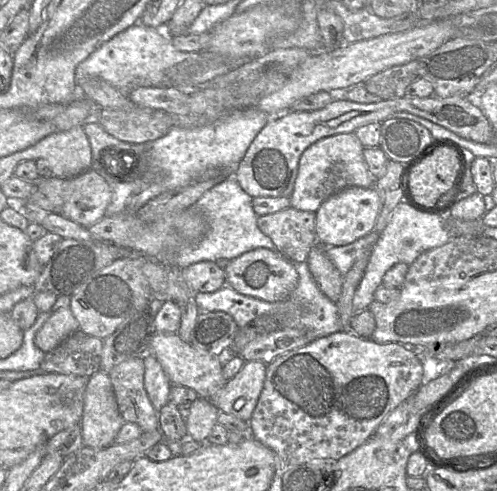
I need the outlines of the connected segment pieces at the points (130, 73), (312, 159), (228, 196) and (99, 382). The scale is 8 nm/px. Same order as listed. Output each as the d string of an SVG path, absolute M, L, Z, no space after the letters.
M136 23L102 44L76 67L77 83L88 77L100 77L114 87L131 90L138 86L172 86L175 74L187 66L190 55L199 52L185 52L177 49L166 26L153 28Z
M355 132L325 137L309 146L299 161L290 207L315 213L324 201L346 188L374 187L376 179L365 163L364 148Z
M235 177L225 178L207 190L193 205L206 219L206 233L196 243L182 248L174 257L174 265L185 268L202 261L214 263L219 259L230 261L257 248L277 251L273 241L258 227L258 216L253 209L253 199L241 188Z
M101 370L95 372L89 378L84 395L80 422L83 446L109 447L124 424L109 374Z

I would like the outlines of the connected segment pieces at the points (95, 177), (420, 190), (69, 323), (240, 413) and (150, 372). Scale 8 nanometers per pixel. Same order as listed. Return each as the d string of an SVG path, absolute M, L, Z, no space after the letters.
M94 169L69 178L61 215L88 228L106 215L112 191Z
M440 145L410 170L411 195L426 206L444 202L455 187L458 169L457 152L450 145Z
M70 308L53 312L35 335L34 342L45 353L52 351L72 333L79 330L79 323Z
M248 361L238 374L209 399L221 412L248 422L258 403L267 365Z
M152 353L144 356L144 387L154 407L159 411L169 402L172 383L162 365Z

